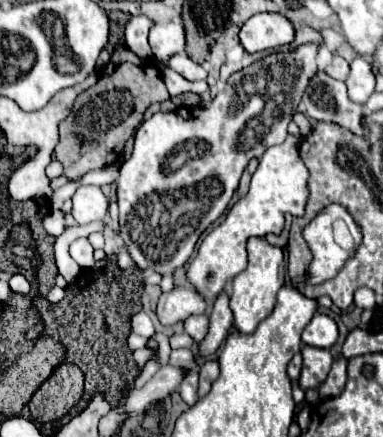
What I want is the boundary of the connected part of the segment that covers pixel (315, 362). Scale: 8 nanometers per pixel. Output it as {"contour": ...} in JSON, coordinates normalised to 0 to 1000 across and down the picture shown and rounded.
{"contour":[[[794,794],[789,817],[794,817],[794,835],[789,835],[789,858],[778,867],[778,881],[794,895],[830,890],[851,872],[872,822],[862,803],[836,803],[825,794]]]}

